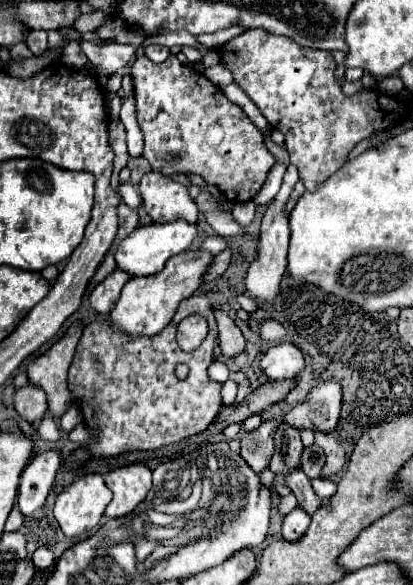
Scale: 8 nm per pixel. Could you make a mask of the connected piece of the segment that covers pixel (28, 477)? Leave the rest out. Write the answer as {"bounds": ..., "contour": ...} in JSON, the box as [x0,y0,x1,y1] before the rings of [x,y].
{"bounds":[17,451,61,517],"contour":[[[43,451],[31,457],[27,467],[23,469],[17,507],[25,517],[45,503],[53,487],[59,465],[61,465],[61,457],[57,451]]]}

